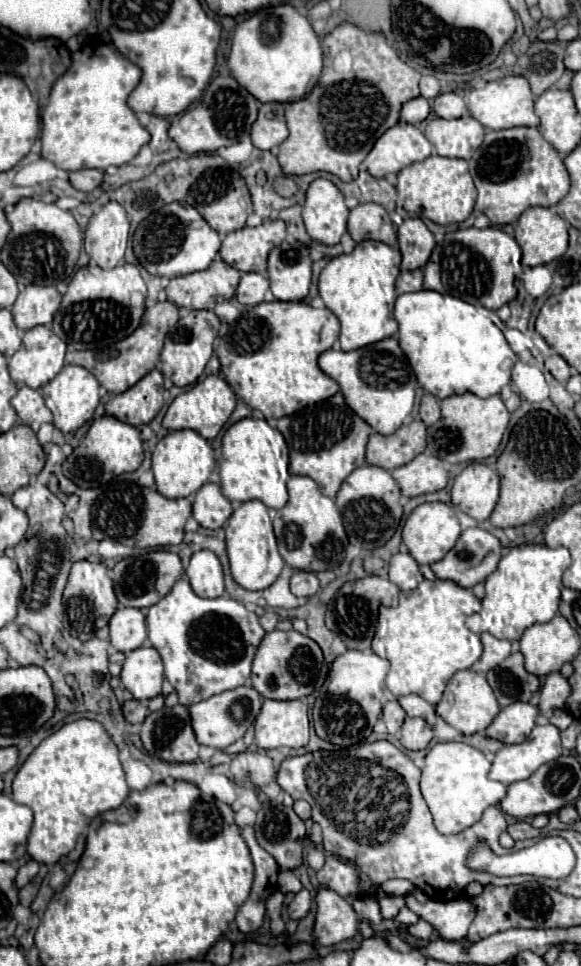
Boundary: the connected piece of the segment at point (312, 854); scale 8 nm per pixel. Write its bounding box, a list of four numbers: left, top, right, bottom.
[305,848,325,871]

